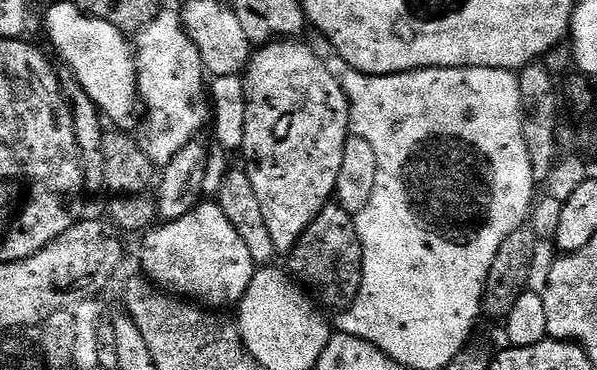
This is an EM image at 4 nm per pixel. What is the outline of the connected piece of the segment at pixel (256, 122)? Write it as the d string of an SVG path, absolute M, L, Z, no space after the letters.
M281 39L272 42L270 45L257 48L251 54L247 69L242 76L244 79L244 90L246 91L246 135L244 136L244 147L242 156L243 164L250 175L250 183L254 183L254 191L258 194L258 203L262 206L262 219L266 219L266 228L270 231L270 236L274 239L274 247L277 254L288 255L293 247L298 243L299 237L303 235L308 227L314 223L314 219L324 206L333 200L336 184L338 183L338 171L342 167L342 151L346 147L346 139L350 136L350 107L348 97L344 94L344 87L339 76L336 77L328 70L328 65L300 39Z

